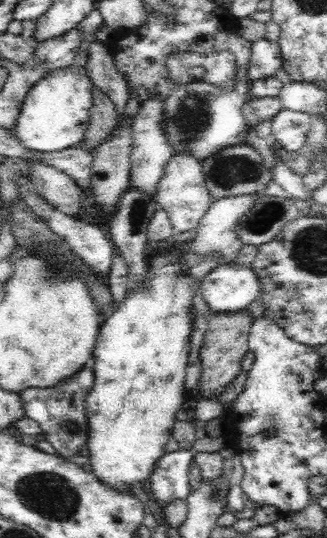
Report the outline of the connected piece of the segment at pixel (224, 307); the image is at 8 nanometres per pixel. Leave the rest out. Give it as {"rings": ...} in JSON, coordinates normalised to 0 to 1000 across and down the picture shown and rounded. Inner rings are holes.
{"rings":[[[719,487],[670,491],[612,522],[621,558],[642,571],[645,584],[713,582],[752,574],[795,548],[795,519],[789,519],[783,504],[765,496],[765,491],[734,493]]]}

